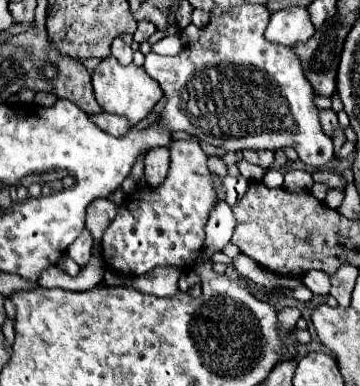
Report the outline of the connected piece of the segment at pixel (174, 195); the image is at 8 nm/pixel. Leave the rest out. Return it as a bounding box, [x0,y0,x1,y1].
[101,140,219,276]

